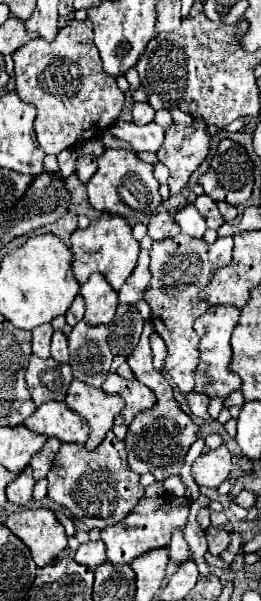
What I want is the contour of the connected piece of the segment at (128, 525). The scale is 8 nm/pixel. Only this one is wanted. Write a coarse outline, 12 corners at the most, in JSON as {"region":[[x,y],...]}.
{"region":[[143,497],[101,531],[107,561],[129,565],[167,547],[191,501]]}

